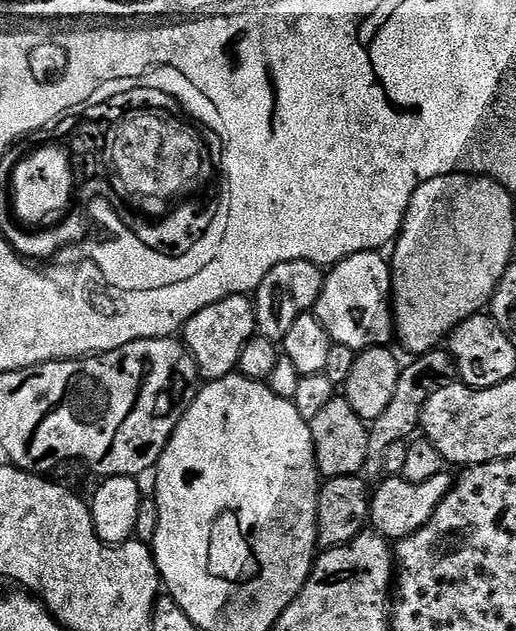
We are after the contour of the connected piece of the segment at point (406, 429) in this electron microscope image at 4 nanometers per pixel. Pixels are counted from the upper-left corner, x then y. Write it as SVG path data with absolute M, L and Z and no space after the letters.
M448 349L428 350L426 354L416 355L412 361L410 366L400 367L395 384L395 396L391 396L387 408L383 408L381 415L372 419L368 427L370 455L384 455L385 449L391 444L412 439L418 433L421 413L427 400L431 400L431 396L440 386L452 386L458 381L457 365Z

